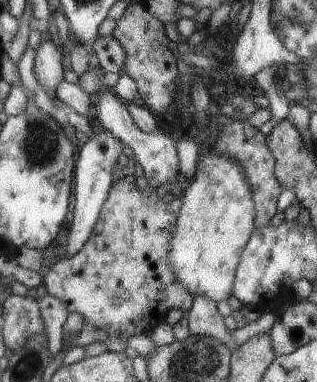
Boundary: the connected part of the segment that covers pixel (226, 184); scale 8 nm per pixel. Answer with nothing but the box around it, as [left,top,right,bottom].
[168,150,254,304]

